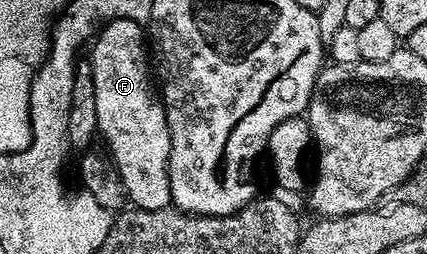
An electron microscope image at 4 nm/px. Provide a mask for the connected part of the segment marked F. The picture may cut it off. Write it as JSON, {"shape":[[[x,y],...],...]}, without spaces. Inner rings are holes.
{"shape":[[[130,18],[109,20],[95,33],[91,47],[94,99],[98,101],[98,132],[108,143],[107,151],[116,173],[120,175],[125,197],[142,210],[167,208],[172,204],[168,173],[170,130],[163,99],[154,87],[154,76],[150,71],[145,25]]]}

